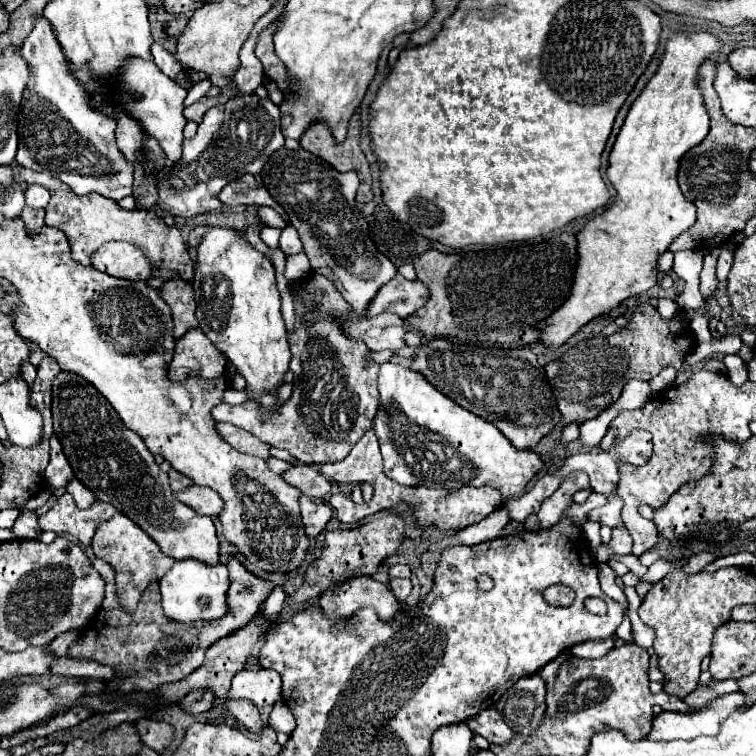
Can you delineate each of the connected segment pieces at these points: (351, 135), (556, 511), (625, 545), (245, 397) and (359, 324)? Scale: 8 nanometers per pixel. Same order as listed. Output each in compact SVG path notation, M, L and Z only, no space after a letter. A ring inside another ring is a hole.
M358 107L358 109L354 111L354 115L350 117L348 135L346 135L344 143L336 143L332 131L330 131L330 127L328 127L328 123L326 123L326 121L318 121L318 123L312 123L312 125L304 131L304 135L300 137L300 145L302 145L306 151L310 151L310 153L318 155L320 159L328 161L332 167L336 167L336 169L340 169L340 171L356 171L358 177L360 177L360 187L358 187L357 190L356 201L366 204L372 199L372 173L370 173L370 163L368 163L368 159L366 159L366 155L364 155L364 151L362 151L362 147L360 147L360 107Z
M584 473L570 475L570 477L542 503L537 513L540 527L544 529L556 524L560 520L563 512L574 502L572 499L574 493L580 491L580 489L592 491L590 481L588 481L588 475L584 475Z
M614 529L612 533L612 541L608 543L614 551L614 555L628 555L632 551L632 537L628 533L628 529Z
M232 387L228 388L223 395L223 402L230 405L242 404L249 400L249 395L246 389L242 391L234 390Z
M376 315L372 319L356 319L346 325L348 335L362 339L372 351L400 351L406 347L406 325L398 315Z

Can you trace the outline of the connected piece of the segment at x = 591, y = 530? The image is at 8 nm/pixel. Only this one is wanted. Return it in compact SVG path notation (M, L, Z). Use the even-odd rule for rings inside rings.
M586 521L582 527L584 527L584 535L586 535L586 539L590 541L592 547L596 547L596 545L602 543L602 539L600 539L600 525L598 523Z

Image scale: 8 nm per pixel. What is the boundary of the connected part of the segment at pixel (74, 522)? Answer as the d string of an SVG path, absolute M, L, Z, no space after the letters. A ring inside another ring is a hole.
M62 495L58 503L40 517L40 527L44 531L54 531L54 533L70 533L74 535L82 545L90 545L90 539L96 531L96 527L110 519L114 515L114 507L110 503L98 501L92 503L88 509L80 509L72 495Z

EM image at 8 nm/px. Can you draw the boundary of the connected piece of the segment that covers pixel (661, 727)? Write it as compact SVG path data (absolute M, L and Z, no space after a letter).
M728 693L714 699L708 707L702 707L698 713L676 713L662 711L652 721L650 739L672 741L672 739L694 739L696 735L716 735L720 719L730 715L736 707L744 705L744 693Z

